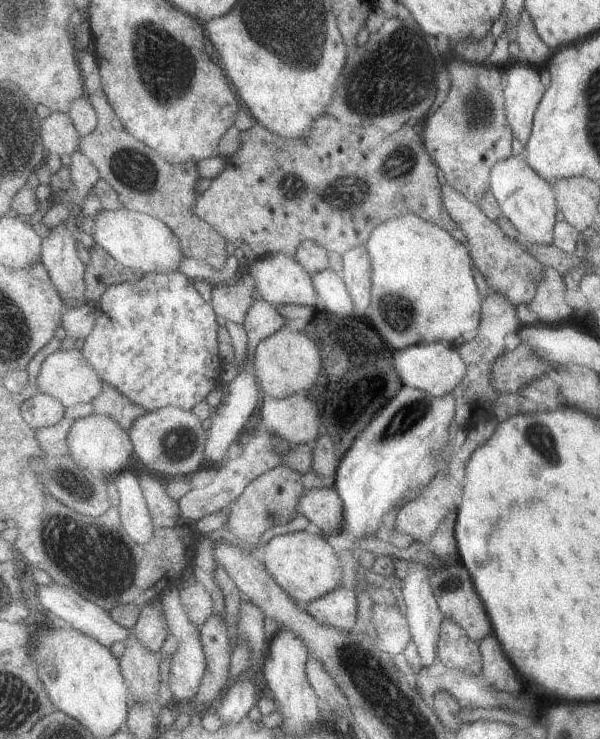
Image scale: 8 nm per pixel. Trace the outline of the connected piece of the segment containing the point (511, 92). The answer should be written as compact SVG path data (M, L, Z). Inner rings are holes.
M513 66L505 78L505 100L507 100L507 120L513 126L515 138L527 146L533 134L535 114L547 92L541 74L533 66Z

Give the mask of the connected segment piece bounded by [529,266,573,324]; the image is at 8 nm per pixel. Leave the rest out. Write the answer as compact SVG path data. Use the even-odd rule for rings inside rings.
M545 266L545 274L539 284L539 294L529 304L529 310L541 316L543 324L567 320L573 314L573 310L565 302L565 292L567 292L567 286L565 286L563 274L551 266Z

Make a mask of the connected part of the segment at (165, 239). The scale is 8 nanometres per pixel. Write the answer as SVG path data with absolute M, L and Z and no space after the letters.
M101 210L95 216L95 244L103 246L117 262L127 268L141 270L143 274L151 272L181 272L179 266L187 258L179 236L159 218L149 214L121 210Z

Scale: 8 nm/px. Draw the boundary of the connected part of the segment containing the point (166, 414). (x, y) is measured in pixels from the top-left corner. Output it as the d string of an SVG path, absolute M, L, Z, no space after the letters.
M165 406L161 410L153 410L139 420L135 420L131 432L129 432L137 458L145 464L147 472L153 472L157 476L173 476L189 478L195 472L203 470L205 456L207 456L207 440L209 440L209 426L203 424L203 420L183 408L177 406Z

